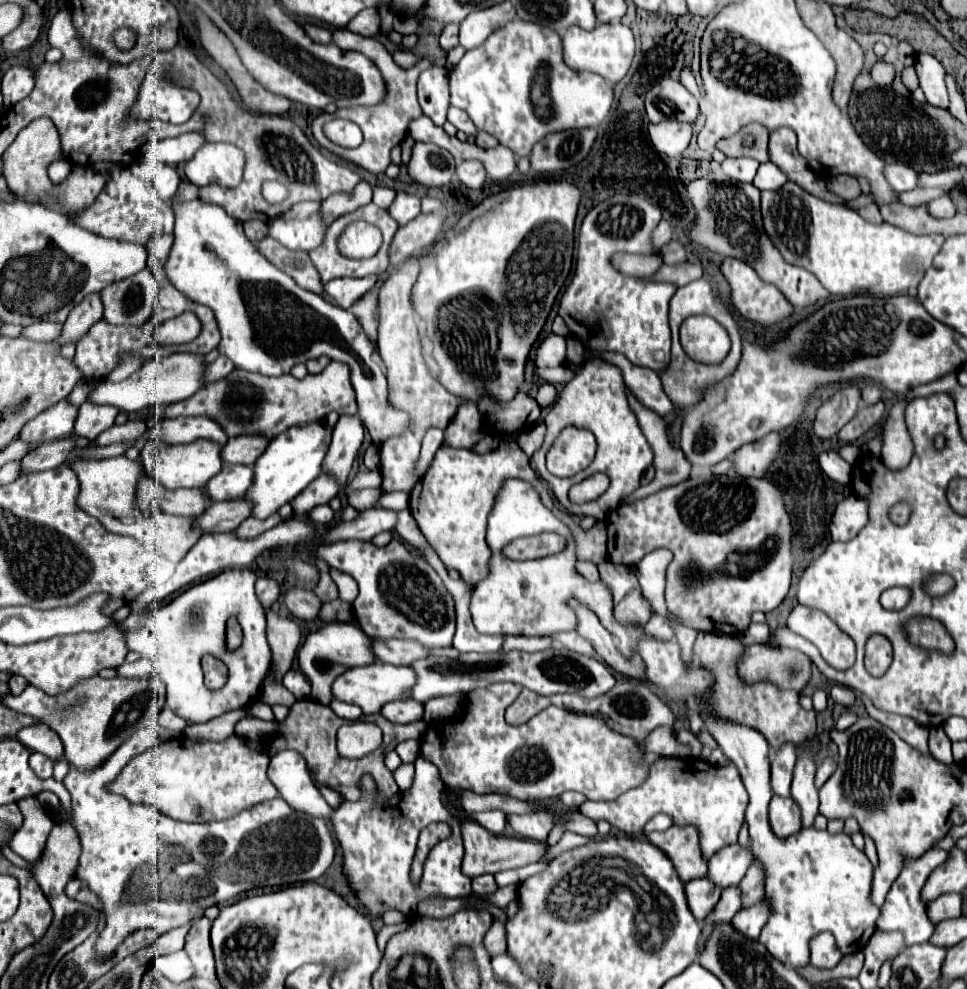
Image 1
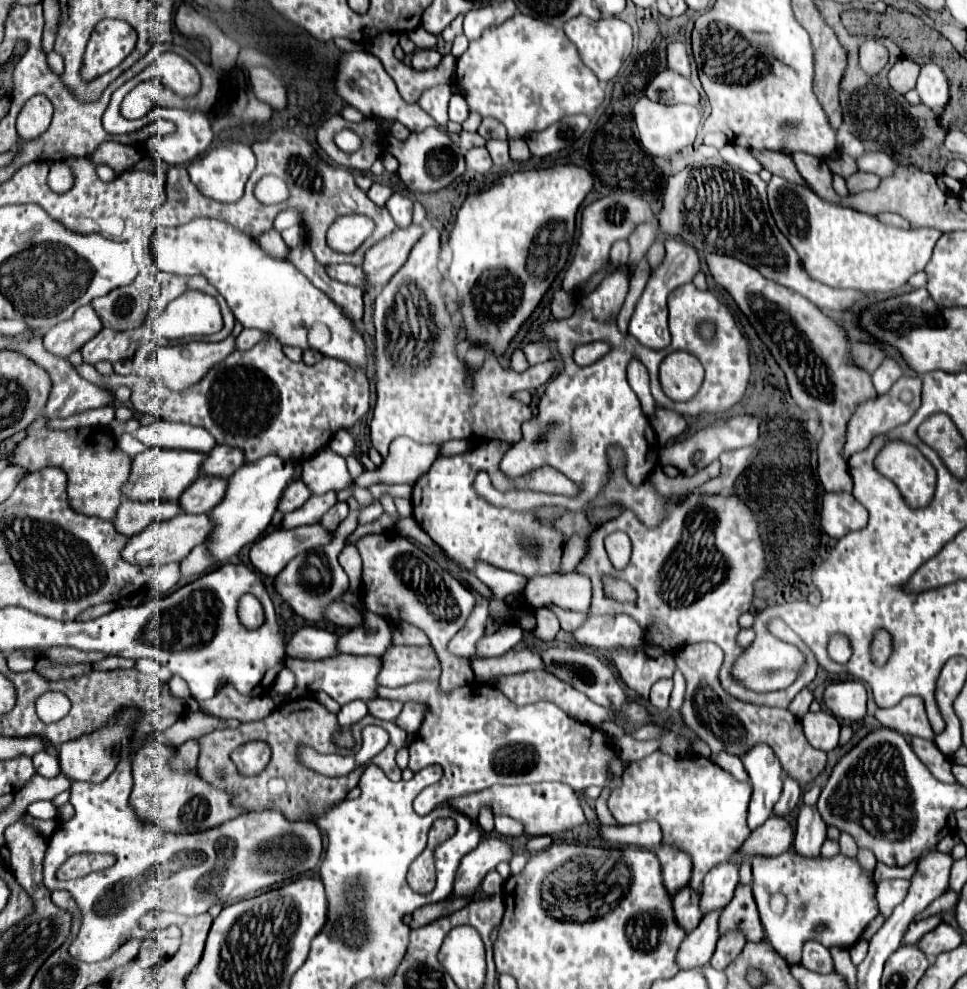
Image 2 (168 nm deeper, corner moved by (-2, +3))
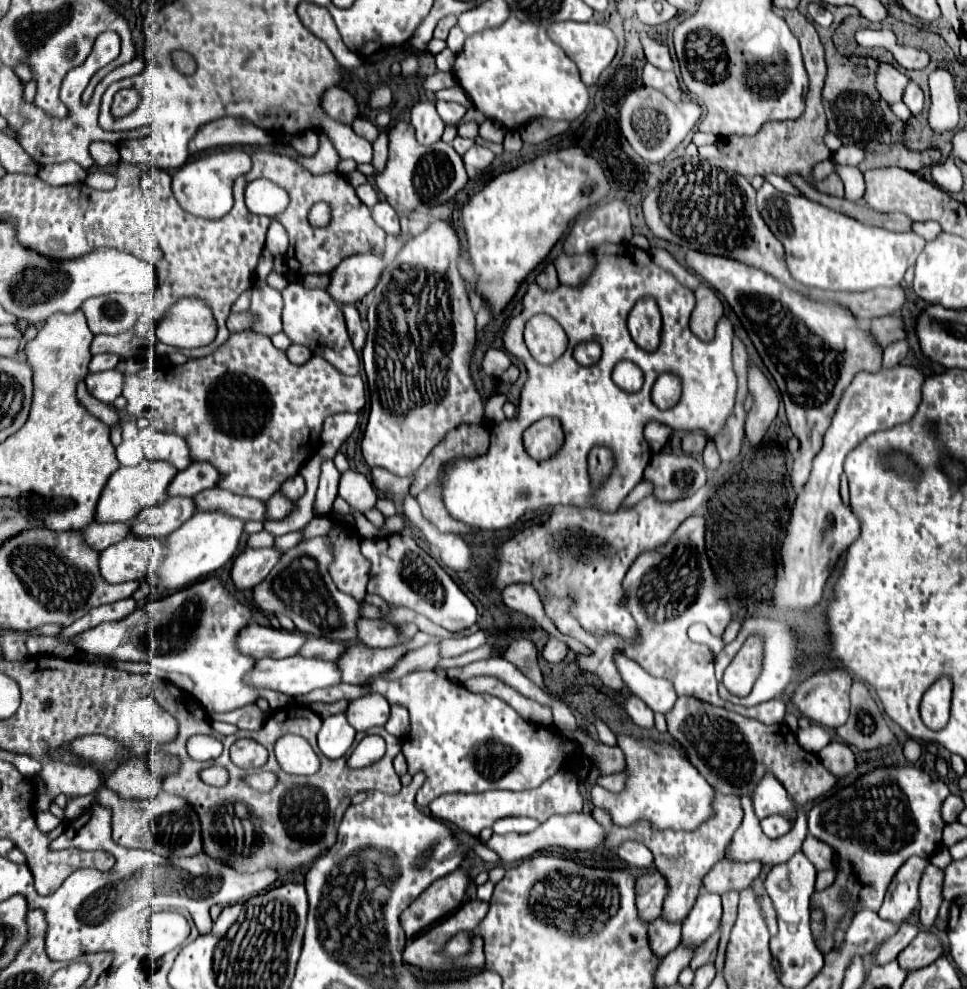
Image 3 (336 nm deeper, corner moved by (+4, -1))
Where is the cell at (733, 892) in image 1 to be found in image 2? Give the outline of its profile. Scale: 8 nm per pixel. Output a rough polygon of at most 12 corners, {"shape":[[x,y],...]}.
{"shape":[[717,911],[679,945],[679,969],[709,963],[719,939]]}

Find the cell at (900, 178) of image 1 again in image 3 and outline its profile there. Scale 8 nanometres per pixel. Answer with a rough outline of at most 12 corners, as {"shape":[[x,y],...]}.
{"shape":[[853,145],[833,153],[839,165],[857,167],[865,161],[865,151]]}

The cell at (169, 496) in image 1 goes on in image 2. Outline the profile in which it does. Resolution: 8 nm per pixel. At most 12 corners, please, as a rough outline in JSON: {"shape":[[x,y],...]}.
{"shape":[[123,499],[113,519],[125,537],[179,515],[179,503]]}

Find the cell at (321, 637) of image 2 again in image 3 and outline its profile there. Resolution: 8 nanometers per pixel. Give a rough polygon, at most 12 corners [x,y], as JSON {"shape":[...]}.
{"shape":[[253,623],[241,635],[241,651],[293,657],[307,643],[299,631]]}

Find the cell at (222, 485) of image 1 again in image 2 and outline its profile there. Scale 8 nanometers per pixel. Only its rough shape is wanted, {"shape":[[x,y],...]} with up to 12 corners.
{"shape":[[197,477],[179,497],[181,513],[207,515],[225,495],[227,479]]}

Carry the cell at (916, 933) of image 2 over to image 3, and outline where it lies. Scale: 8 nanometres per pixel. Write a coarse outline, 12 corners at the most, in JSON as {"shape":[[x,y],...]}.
{"shape":[[903,923],[877,953],[877,965],[897,955],[919,933],[917,925]]}

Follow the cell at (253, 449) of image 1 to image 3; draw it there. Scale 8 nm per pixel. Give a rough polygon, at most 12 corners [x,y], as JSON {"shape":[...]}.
{"shape":[[193,461],[175,475],[167,493],[195,497],[215,487],[219,471]]}

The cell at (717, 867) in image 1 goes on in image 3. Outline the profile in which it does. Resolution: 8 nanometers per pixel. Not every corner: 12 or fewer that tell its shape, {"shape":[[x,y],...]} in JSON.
{"shape":[[701,891],[683,921],[683,941],[699,945],[721,923],[721,897]]}

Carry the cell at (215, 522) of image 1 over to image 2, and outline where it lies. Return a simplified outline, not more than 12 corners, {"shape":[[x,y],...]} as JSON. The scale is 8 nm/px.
{"shape":[[175,515],[121,551],[139,567],[185,559],[211,533],[207,515]]}

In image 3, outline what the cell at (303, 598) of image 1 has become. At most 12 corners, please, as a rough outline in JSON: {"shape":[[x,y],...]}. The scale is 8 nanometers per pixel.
{"shape":[[357,619],[357,639],[369,647],[405,643],[395,625]]}

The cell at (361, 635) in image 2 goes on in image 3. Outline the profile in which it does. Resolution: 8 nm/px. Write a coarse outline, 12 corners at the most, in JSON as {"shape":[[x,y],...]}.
{"shape":[[309,635],[301,647],[303,657],[337,661],[347,647],[343,643]]}

